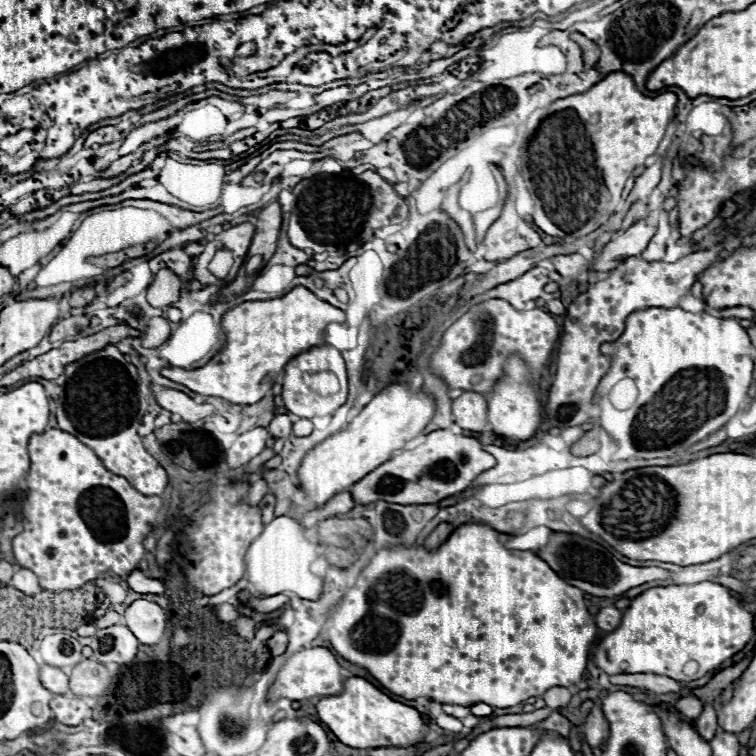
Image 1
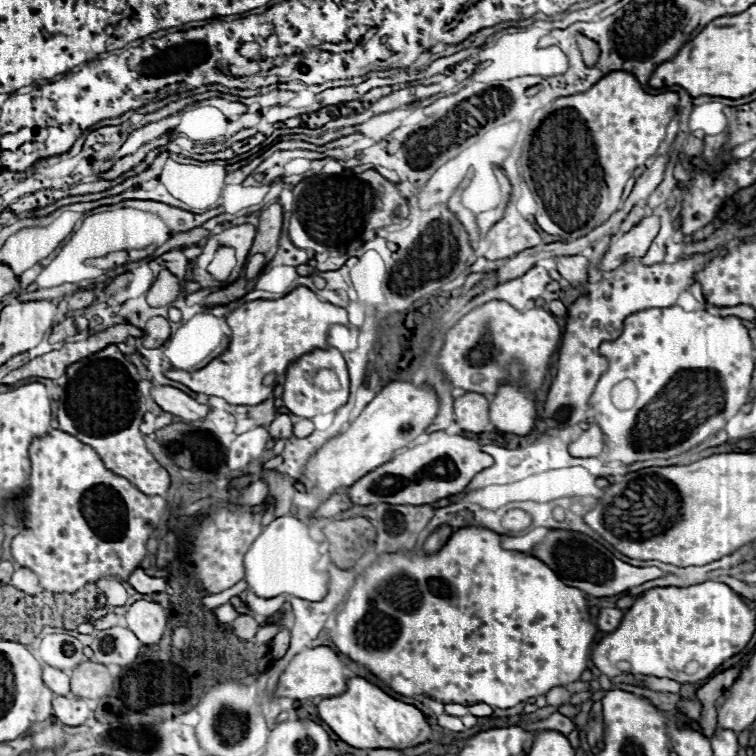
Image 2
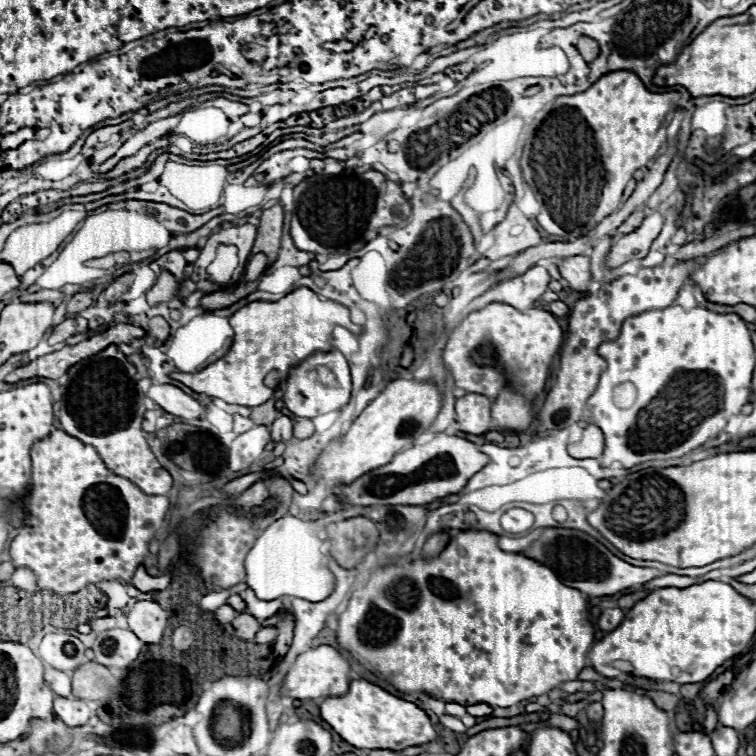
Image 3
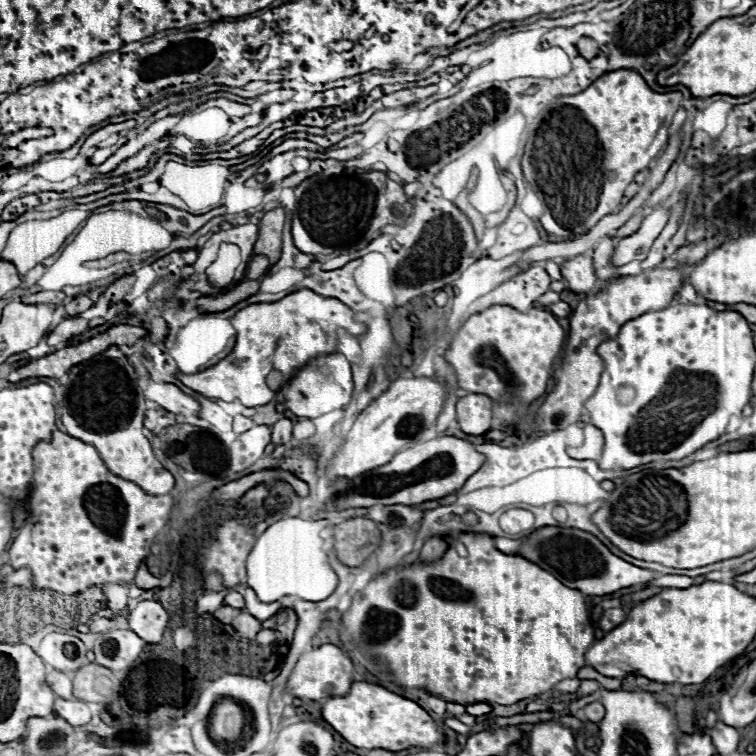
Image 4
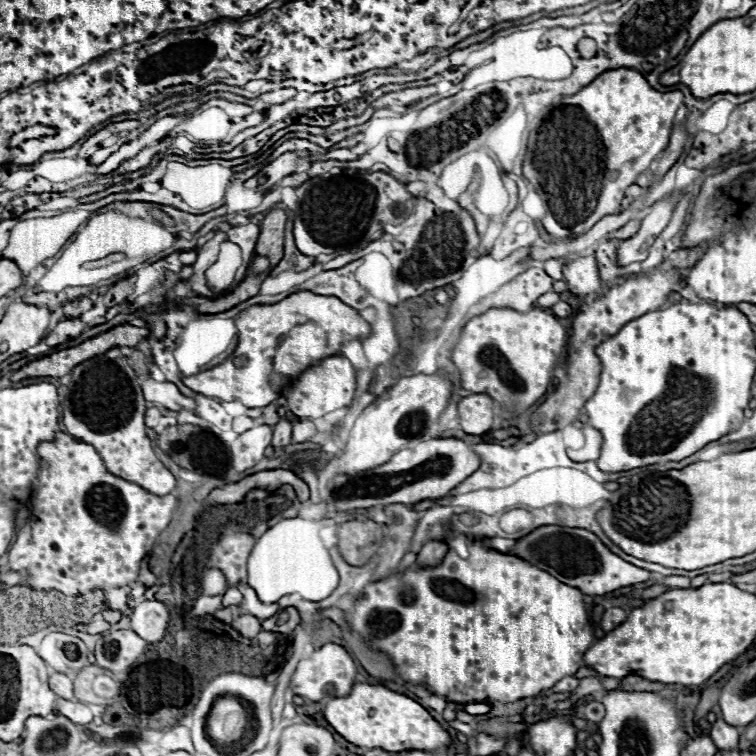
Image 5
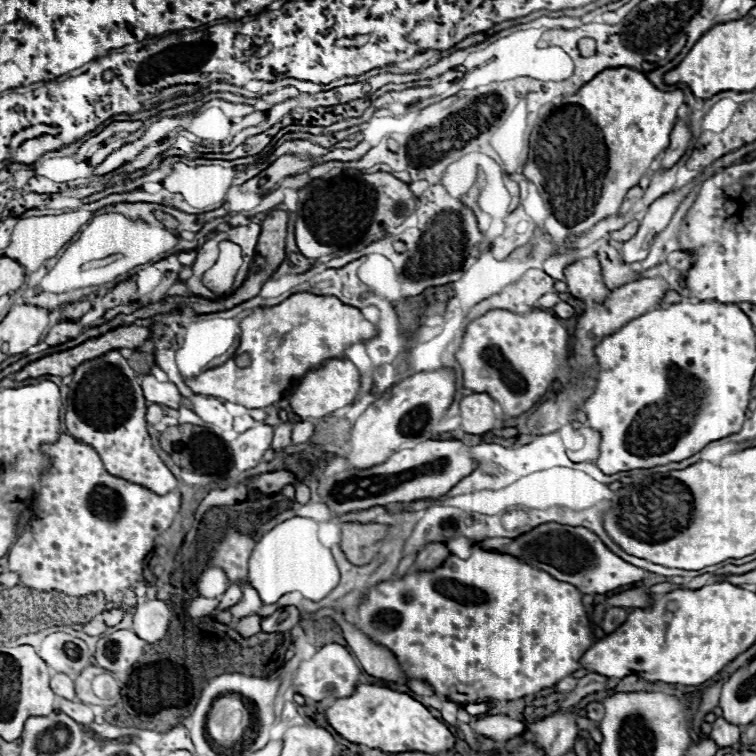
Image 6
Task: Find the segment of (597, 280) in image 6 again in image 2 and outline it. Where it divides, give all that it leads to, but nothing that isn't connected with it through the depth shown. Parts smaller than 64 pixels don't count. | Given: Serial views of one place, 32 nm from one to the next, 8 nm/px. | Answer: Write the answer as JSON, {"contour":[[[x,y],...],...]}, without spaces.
{"contour":[[[580,254],[576,256],[558,256],[554,258],[556,262],[556,270],[562,274],[562,278],[566,278],[572,286],[582,286],[586,284],[586,276],[588,276],[588,258]]]}

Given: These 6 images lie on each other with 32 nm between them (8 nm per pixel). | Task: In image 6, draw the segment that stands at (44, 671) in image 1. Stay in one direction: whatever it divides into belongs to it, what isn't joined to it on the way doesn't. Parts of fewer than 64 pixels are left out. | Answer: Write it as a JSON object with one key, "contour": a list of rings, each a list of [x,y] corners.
{"contour":[[[54,674],[50,678],[50,688],[66,700],[74,700],[74,684],[66,674]]]}

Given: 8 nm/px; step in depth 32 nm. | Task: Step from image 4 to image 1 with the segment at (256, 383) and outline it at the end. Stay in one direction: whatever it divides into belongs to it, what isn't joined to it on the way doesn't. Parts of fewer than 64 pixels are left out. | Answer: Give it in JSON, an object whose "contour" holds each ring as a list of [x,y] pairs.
{"contour":[[[294,288],[282,298],[242,302],[228,310],[224,316],[224,328],[228,328],[228,340],[224,348],[202,368],[186,370],[168,366],[160,374],[172,382],[184,384],[200,396],[218,396],[232,404],[256,404],[272,388],[272,378],[284,372],[288,360],[314,346],[324,344],[324,328],[330,322],[346,322],[342,310],[320,300],[308,288]]]}

